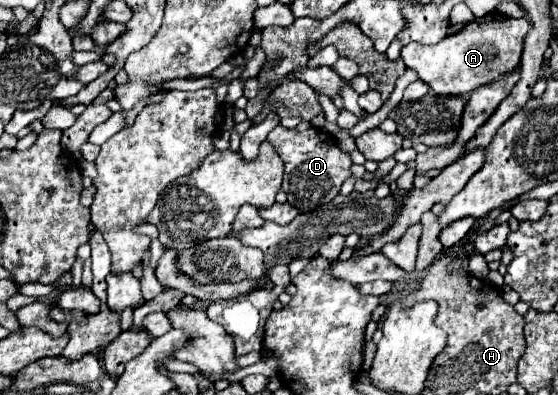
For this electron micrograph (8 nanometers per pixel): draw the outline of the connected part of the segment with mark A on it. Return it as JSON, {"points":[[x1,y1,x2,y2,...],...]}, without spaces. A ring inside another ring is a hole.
{"points":[[494,16,490,20,474,20,434,46,422,46,418,42,406,44,402,48,402,60,406,68,414,70,436,94,466,98,474,88,490,84,518,68,528,30,530,22,526,18,514,20,508,16]]}

